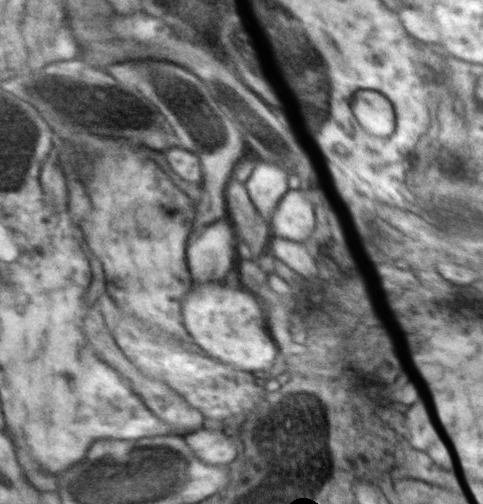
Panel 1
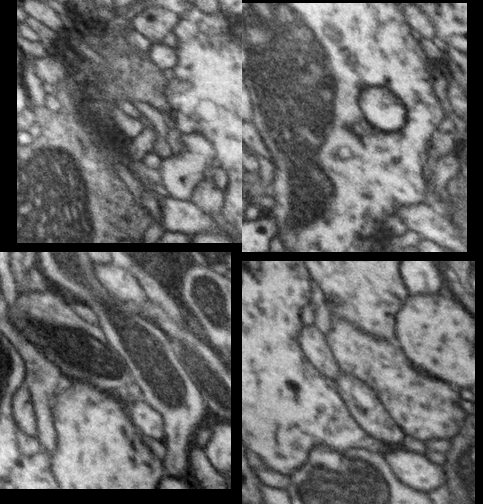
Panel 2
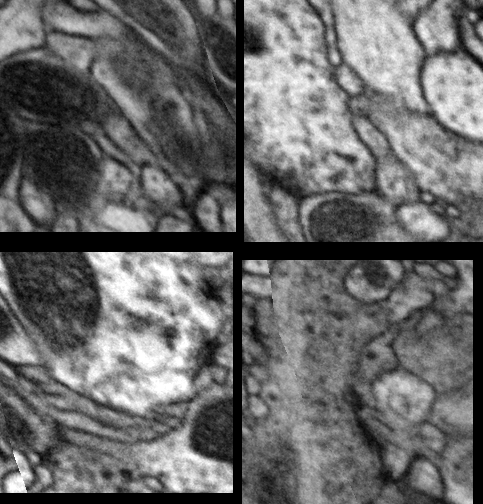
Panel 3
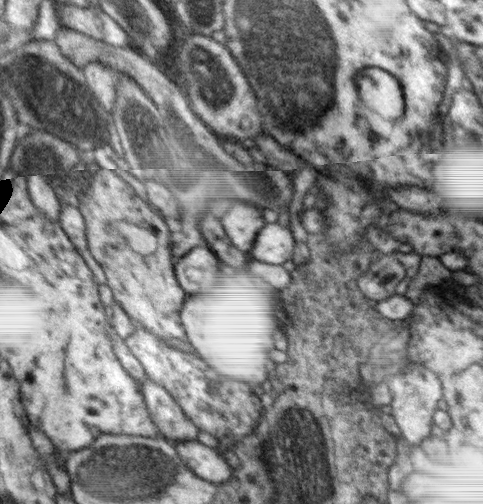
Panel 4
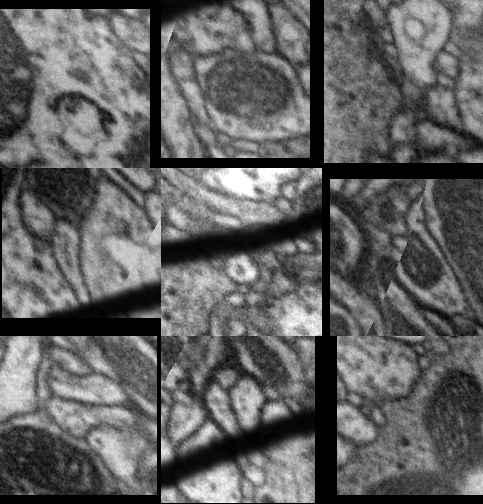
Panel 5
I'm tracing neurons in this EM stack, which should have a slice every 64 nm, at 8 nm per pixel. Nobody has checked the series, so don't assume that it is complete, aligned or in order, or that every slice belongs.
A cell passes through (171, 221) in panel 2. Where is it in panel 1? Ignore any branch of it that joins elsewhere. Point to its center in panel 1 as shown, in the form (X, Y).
(421, 466)

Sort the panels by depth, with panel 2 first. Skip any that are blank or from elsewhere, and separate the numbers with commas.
2, 1, 4, 5, 3

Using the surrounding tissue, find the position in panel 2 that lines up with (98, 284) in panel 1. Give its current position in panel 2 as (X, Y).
(317, 303)

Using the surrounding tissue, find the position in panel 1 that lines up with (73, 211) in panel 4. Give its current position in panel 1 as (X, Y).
(84, 200)

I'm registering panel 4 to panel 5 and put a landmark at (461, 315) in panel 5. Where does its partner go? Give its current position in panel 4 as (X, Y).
(260, 136)

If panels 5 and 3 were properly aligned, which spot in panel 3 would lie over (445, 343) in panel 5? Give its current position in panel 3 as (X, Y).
(263, 407)

